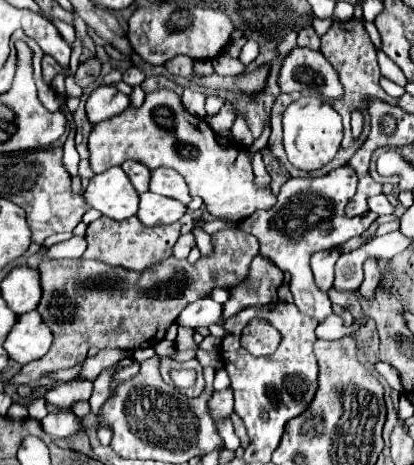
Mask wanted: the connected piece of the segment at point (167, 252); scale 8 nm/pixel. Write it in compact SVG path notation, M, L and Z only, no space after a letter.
M104 215L88 225L86 241L88 249L84 253L84 259L96 259L108 265L132 269L132 271L144 271L154 263L160 263L172 255L172 247L180 237L180 223L170 225L158 225L158 227L146 227L140 223L138 217L130 217L124 221L106 219Z

